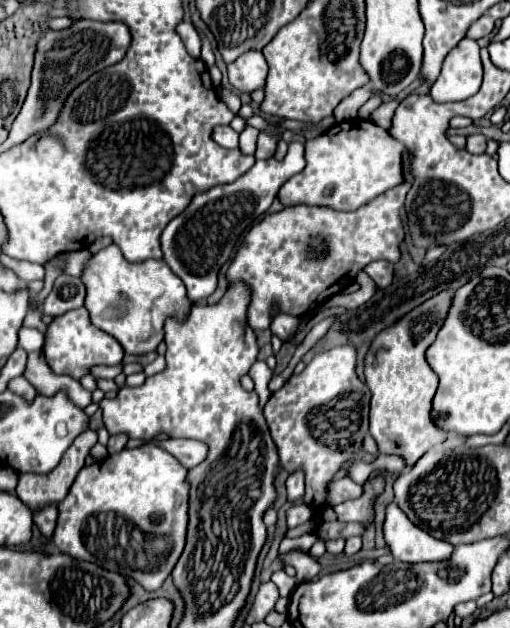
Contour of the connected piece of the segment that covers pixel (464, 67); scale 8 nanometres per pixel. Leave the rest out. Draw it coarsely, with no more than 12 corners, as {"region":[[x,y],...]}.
{"region":[[463,38],[431,86],[435,102],[473,96],[483,78],[477,40]]}

